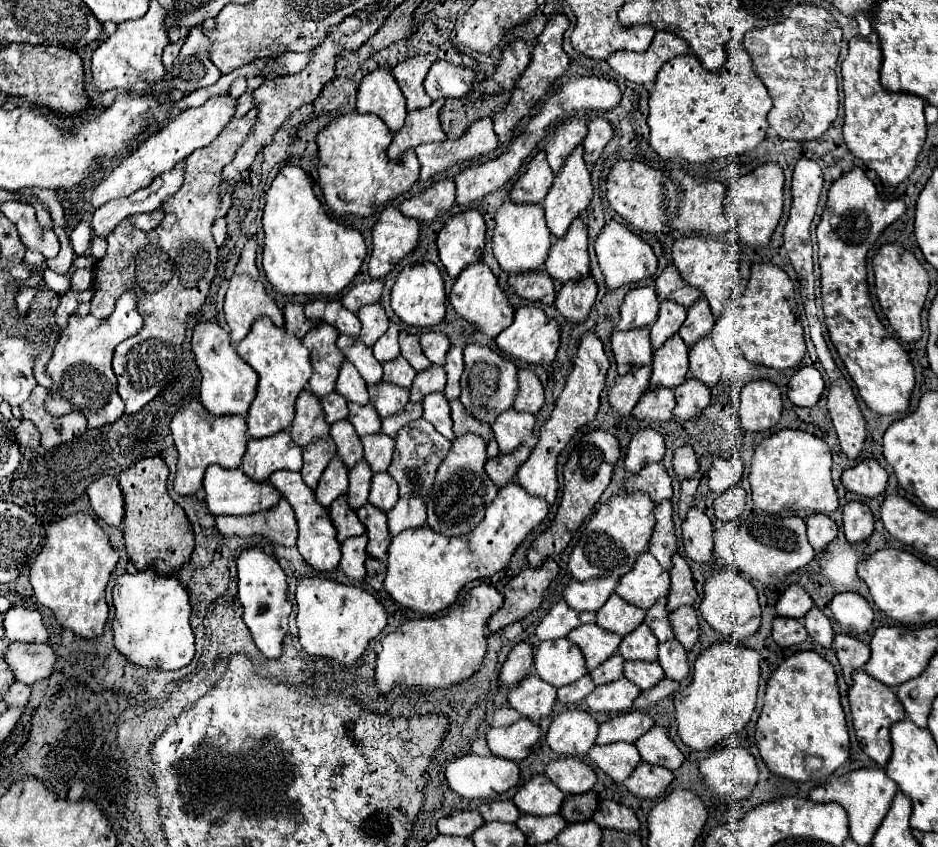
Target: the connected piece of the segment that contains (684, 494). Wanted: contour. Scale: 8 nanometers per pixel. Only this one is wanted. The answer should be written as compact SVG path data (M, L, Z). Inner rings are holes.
M685 479L681 481L681 499L679 499L679 517L681 521L685 519L687 511L695 505L695 491L697 491L697 485L699 485L699 479Z

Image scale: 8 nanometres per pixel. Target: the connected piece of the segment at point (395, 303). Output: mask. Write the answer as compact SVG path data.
M421 263L413 267L405 267L391 291L391 309L395 315L411 327L433 327L439 325L445 317L445 289L443 289L443 279L439 269L433 263Z

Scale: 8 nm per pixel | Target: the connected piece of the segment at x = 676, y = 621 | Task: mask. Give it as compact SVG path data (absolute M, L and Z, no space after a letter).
M679 607L677 613L669 613L671 627L675 631L675 639L685 647L685 651L691 651L699 637L699 621L693 607Z

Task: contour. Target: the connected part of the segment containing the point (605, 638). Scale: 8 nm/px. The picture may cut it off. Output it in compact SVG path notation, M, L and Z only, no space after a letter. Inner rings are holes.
M595 623L593 625L579 625L577 629L573 629L569 633L567 639L573 641L581 649L589 673L595 667L599 667L603 661L607 661L611 655L615 655L619 641L621 641L621 637L597 627Z

